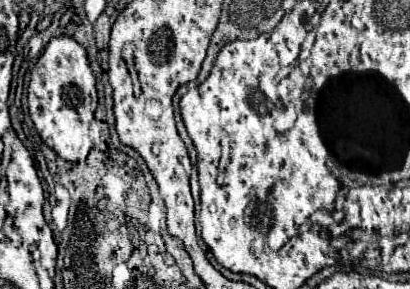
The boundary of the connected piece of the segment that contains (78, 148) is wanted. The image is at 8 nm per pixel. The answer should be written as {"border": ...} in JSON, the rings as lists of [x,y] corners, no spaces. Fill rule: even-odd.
{"border":[[[69,36],[53,38],[37,60],[29,82],[29,114],[41,140],[63,160],[83,162],[93,146],[89,124],[97,108],[95,74],[89,66],[87,52]]]}

